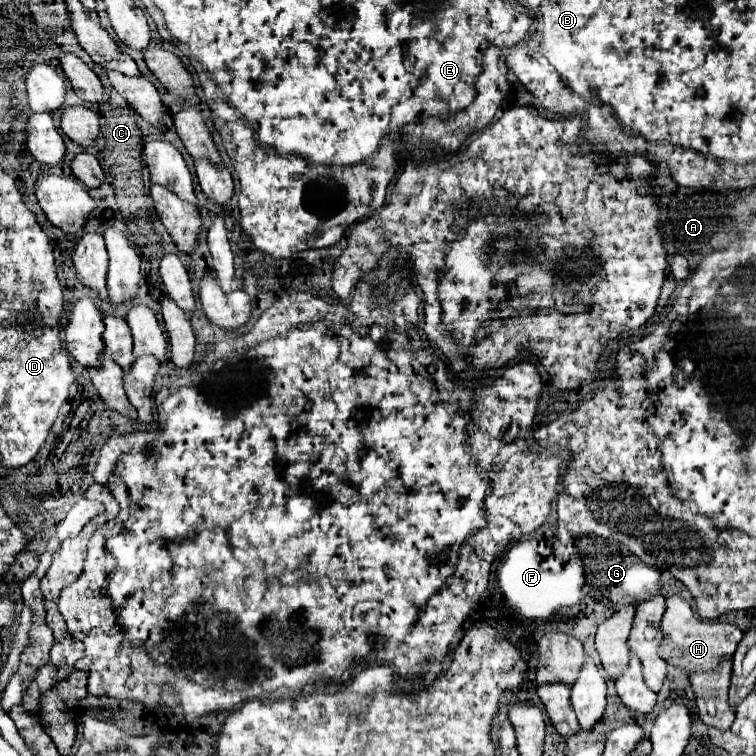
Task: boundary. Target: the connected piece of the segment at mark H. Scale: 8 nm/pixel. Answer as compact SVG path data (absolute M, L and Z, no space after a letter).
M678 594L666 598L666 612L664 612L664 618L662 618L662 630L664 630L664 640L662 640L660 656L668 664L684 668L686 672L716 668L720 658L732 656L738 642L742 640L742 630L738 626L728 624L728 622L702 620L700 616L696 616L692 612L690 604Z

